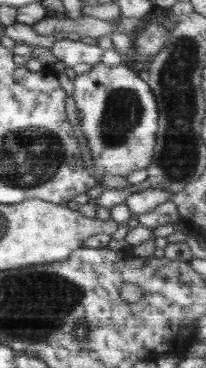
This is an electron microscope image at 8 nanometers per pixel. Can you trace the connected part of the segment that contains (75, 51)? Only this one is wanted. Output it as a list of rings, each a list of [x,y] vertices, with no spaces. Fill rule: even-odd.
[[[70,39],[57,40],[51,48],[51,53],[56,60],[63,62],[65,66],[75,66],[75,64],[96,65],[101,62],[103,48],[98,44],[92,46],[82,41]]]

